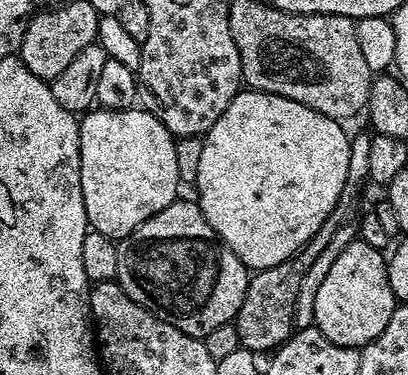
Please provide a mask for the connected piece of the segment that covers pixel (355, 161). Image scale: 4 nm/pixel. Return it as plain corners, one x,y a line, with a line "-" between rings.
366,132
366,134
358,135
357,138
355,135
351,139
351,143
350,168
346,172
346,184
338,196
338,204
330,212
330,216
326,216
322,228
318,228
318,232
314,232
314,236
310,236
310,240
306,240
304,247
297,254
290,255
282,264
265,270
257,270
251,275
248,291
242,300
242,308
236,313
234,319
243,349
253,352
261,352
260,350
272,352
294,333
292,317
294,316
294,300
298,292
298,284
302,284
302,276
310,269
310,264
314,263
318,254
325,251
326,244
333,239
338,228
349,221
352,208
364,190
364,182
369,181
372,134

